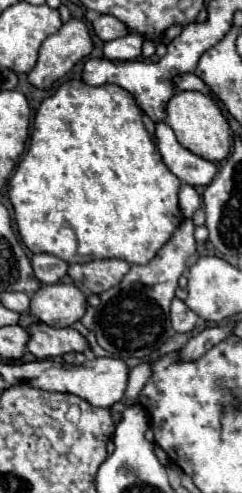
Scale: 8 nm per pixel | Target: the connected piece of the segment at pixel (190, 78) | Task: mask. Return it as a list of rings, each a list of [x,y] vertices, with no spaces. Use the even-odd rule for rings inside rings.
[[[184,73],[184,75],[178,75],[172,79],[174,81],[174,87],[178,91],[184,91],[184,89],[196,89],[196,91],[202,91],[206,95],[212,95],[210,89],[204,85],[204,81],[200,81],[196,75],[190,75],[190,73]]]

